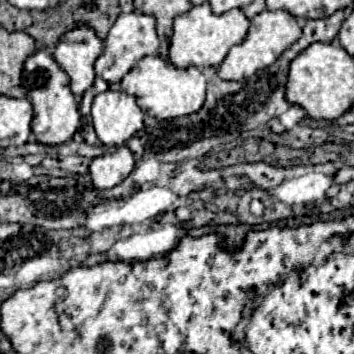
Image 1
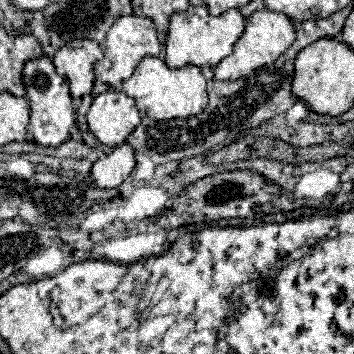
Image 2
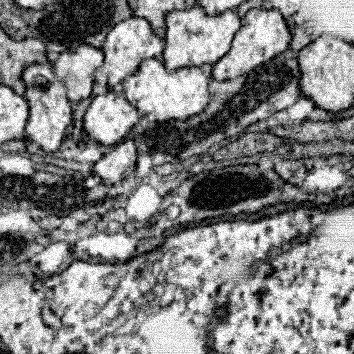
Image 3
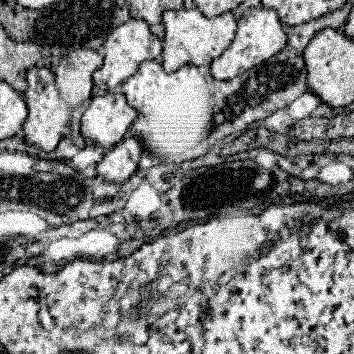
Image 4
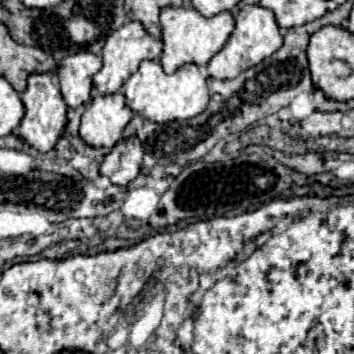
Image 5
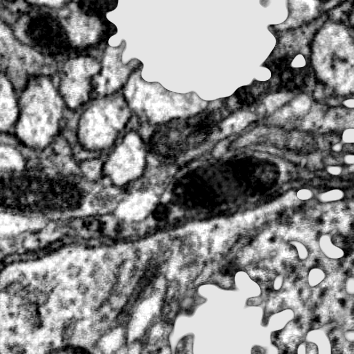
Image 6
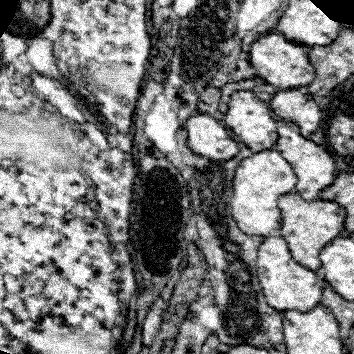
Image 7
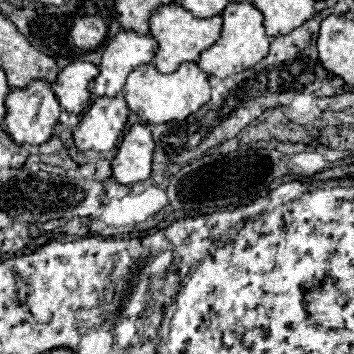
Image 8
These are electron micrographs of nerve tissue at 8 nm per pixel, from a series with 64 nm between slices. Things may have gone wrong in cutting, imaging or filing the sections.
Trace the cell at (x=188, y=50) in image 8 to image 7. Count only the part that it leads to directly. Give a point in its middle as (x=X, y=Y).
(x=306, y=226)

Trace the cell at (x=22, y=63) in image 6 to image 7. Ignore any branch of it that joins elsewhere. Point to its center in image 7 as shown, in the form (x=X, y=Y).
(x=350, y=53)

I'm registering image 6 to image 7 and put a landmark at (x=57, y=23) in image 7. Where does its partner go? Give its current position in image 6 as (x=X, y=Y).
(x=66, y=338)

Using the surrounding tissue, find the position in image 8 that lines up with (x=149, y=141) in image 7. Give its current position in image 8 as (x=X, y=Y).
(x=151, y=215)

